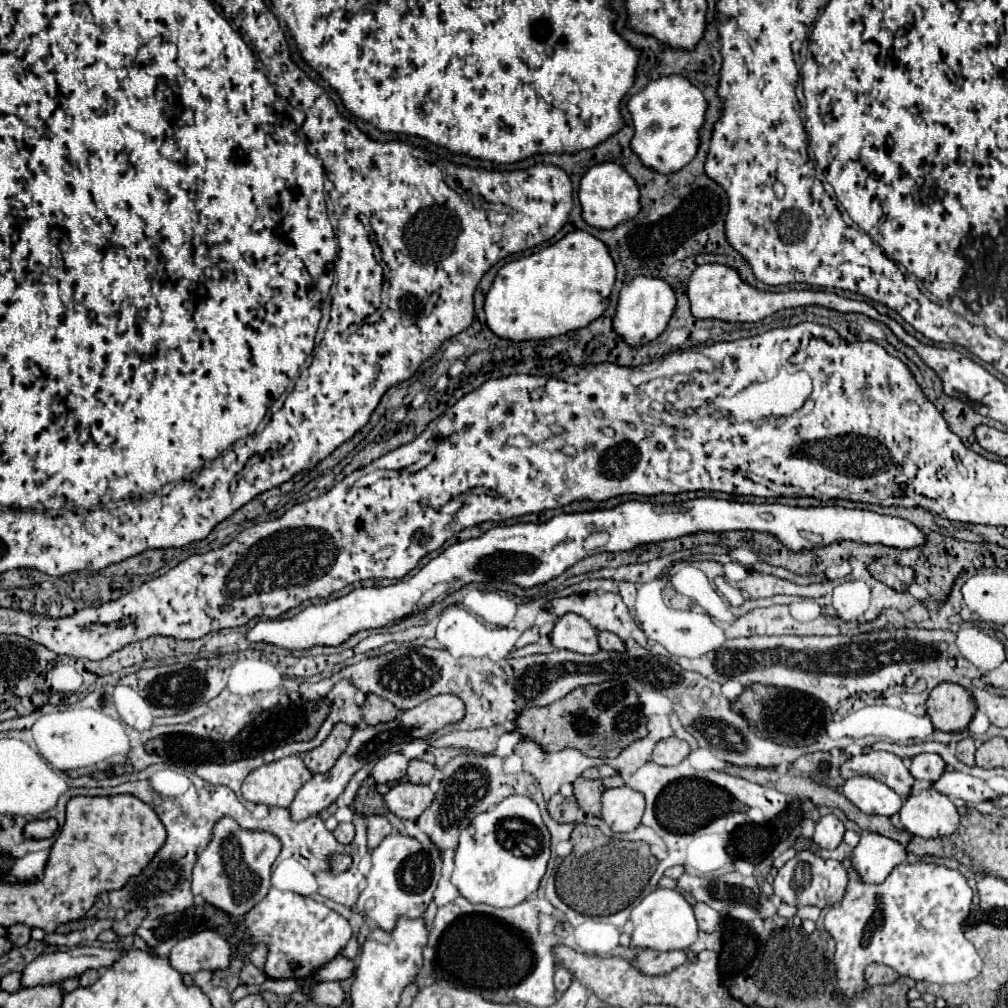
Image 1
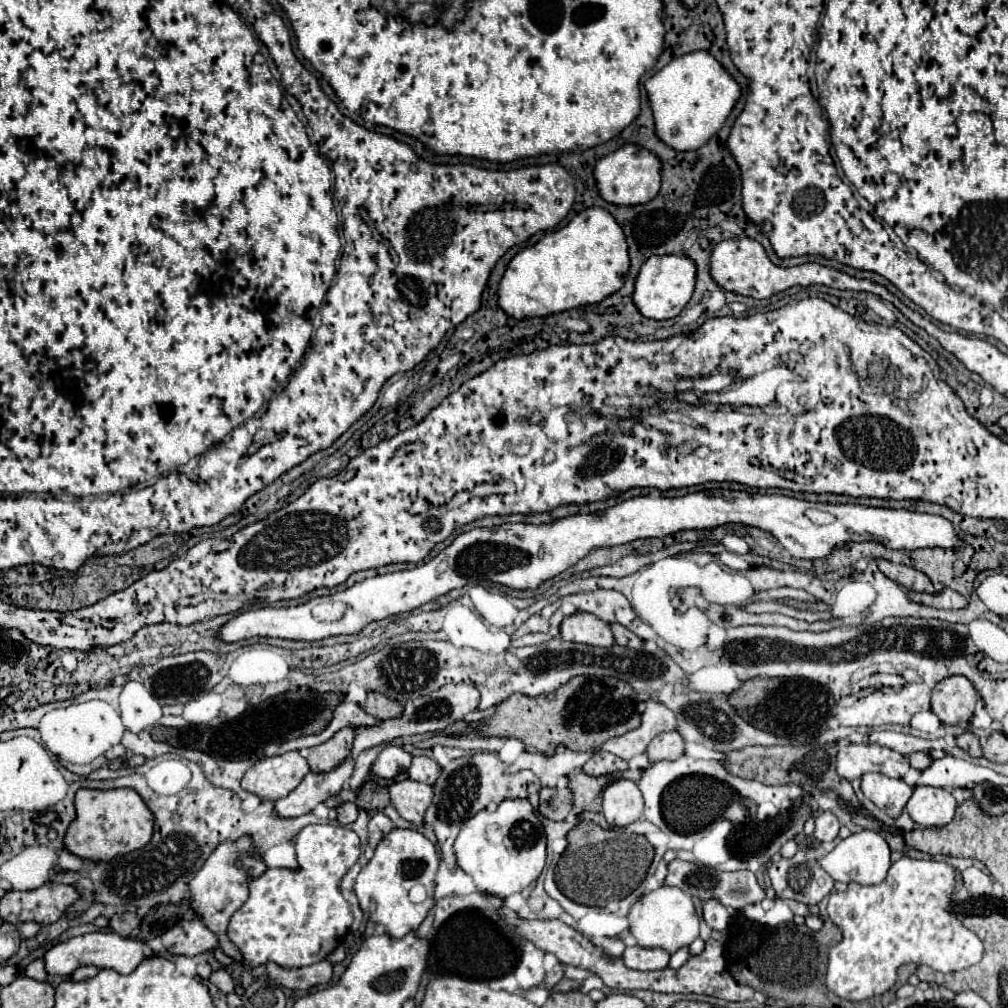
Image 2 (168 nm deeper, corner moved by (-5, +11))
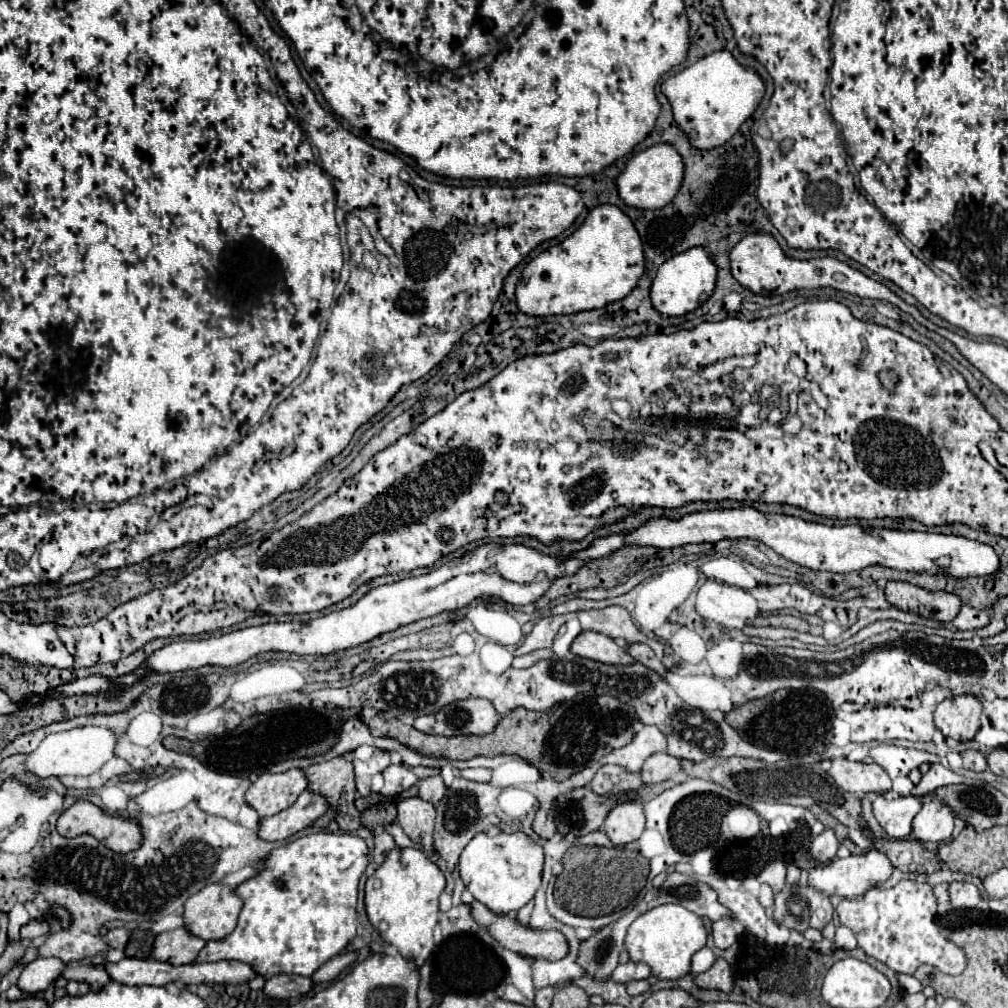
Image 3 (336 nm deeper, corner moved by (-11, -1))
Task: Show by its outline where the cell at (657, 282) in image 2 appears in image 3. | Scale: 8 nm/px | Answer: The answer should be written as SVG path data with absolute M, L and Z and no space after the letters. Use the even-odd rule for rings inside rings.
M691 247L683 253L673 255L659 267L651 285L651 301L653 307L663 315L685 315L689 311L695 311L711 297L715 283L717 265L713 263L711 255L705 251L705 247Z

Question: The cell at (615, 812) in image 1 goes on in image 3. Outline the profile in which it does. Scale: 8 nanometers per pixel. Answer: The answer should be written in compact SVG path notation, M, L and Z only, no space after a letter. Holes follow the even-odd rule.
M639 801L619 803L605 819L605 833L613 845L627 845L637 841L645 829L645 813Z

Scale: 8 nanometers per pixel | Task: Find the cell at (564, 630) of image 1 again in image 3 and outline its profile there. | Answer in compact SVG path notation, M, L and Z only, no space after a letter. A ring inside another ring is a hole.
M585 631L577 635L577 639L571 645L571 653L585 659L599 661L599 663L607 663L607 665L633 665L635 663L635 659L627 651L623 651L611 637L603 633L595 633L595 631Z

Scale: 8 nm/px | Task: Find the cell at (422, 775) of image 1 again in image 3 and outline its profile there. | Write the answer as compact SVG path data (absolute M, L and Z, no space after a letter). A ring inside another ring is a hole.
M439 775L419 781L419 797L423 801L433 803L433 805L439 805L439 801L445 795L445 791L447 791L447 787L445 787L445 783L443 783L443 779Z

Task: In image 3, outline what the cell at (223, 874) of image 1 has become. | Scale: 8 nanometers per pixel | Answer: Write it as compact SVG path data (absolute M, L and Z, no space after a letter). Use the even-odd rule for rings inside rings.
M207 885L187 899L183 913L185 929L203 941L223 939L235 929L241 907L243 901L235 895L233 887Z

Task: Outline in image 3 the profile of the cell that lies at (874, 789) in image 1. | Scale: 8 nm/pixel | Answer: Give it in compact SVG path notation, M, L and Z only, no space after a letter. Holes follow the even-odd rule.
M877 795L873 801L873 815L889 839L905 839L911 833L911 821L919 813L921 803L917 797L887 799Z

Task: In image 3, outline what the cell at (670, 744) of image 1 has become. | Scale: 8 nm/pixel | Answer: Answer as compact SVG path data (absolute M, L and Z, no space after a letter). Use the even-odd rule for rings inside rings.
M655 753L651 755L641 769L641 779L643 783L651 785L651 783L663 783L667 779L671 779L673 775L677 775L681 771L681 759L663 753Z

